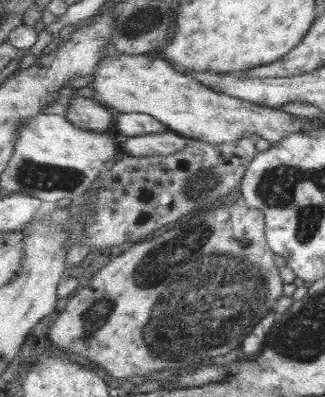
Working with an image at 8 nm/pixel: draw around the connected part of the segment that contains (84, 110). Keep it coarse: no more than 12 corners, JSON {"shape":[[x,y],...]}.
{"shape":[[72,98],[66,116],[85,130],[112,132],[114,115],[94,98]]}

